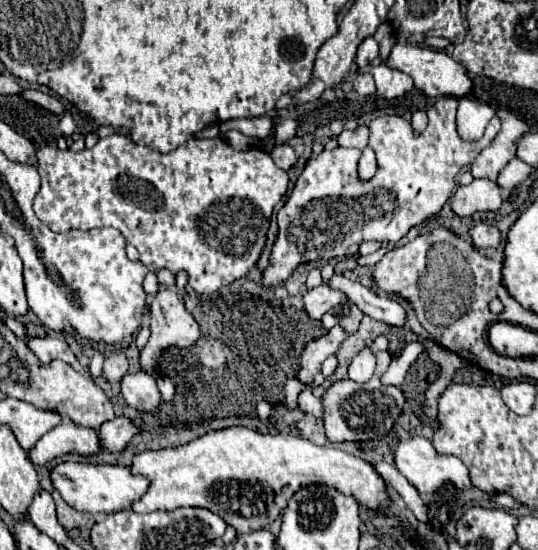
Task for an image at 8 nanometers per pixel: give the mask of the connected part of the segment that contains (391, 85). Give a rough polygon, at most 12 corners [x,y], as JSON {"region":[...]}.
{"region":[[387,64],[358,73],[375,76],[377,94],[399,98],[413,90],[413,80]]}

